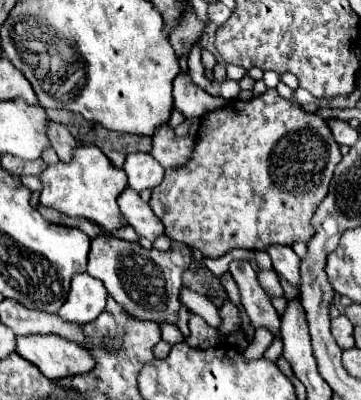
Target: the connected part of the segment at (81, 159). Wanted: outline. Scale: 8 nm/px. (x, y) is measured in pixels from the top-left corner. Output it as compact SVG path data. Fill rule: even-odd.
M78 144L74 148L74 156L70 162L50 164L40 174L40 180L44 184L42 196L40 196L42 206L50 206L68 216L88 218L88 220L100 224L106 232L114 232L114 230L126 226L126 220L120 214L118 204L116 204L118 194L128 186L126 174L124 174L124 170L112 166L112 162L108 162L108 158L96 146Z

